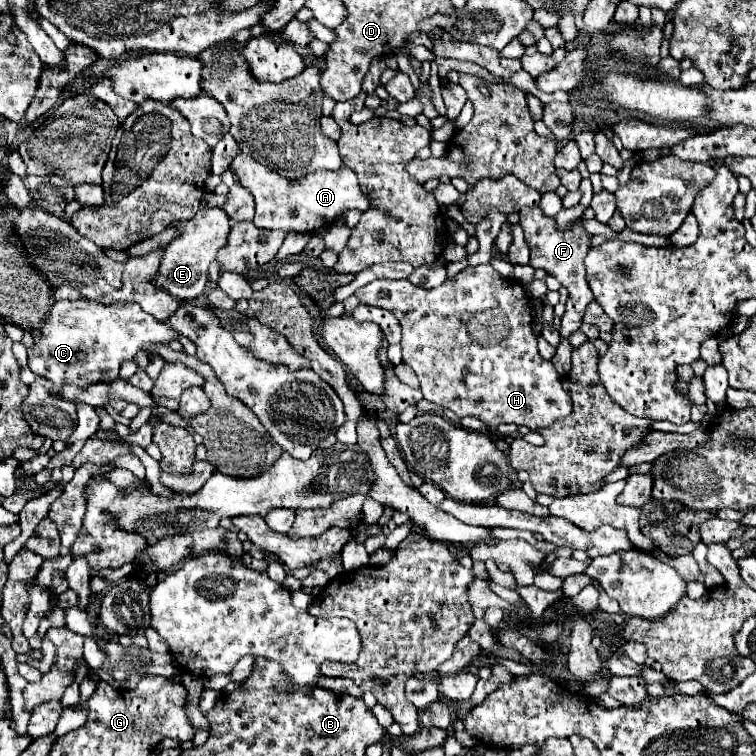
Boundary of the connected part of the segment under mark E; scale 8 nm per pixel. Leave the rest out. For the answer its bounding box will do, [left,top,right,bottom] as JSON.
[154,208,230,302]

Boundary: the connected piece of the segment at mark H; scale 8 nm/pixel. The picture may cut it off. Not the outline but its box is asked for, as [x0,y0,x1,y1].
[354,264,572,432]

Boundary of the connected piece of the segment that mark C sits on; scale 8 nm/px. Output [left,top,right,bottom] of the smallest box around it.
[28,298,180,396]

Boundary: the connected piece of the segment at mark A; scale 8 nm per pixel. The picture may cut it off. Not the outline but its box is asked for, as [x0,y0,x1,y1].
[232,154,368,232]

